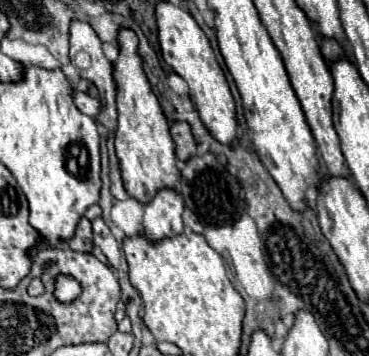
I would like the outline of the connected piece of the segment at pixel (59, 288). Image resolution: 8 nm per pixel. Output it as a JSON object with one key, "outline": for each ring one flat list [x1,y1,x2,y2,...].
{"outline":[[59,275,55,281,55,297,59,301,73,301,81,293,81,285,73,277]]}

